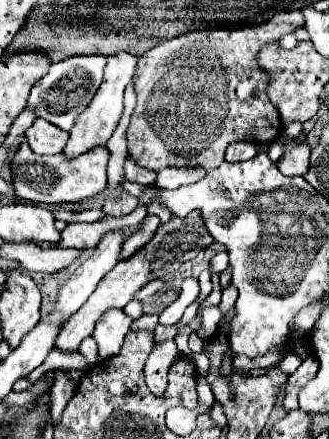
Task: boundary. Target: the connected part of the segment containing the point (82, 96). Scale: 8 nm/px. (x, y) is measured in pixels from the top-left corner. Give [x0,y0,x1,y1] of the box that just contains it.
[26,55,106,131]

